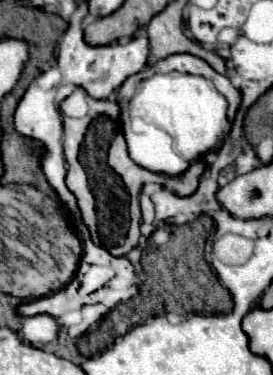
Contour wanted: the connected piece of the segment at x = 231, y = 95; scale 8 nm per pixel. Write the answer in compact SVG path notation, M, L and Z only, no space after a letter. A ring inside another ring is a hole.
M172 54L164 60L158 60L154 66L148 66L128 77L119 89L119 96L122 110L121 132L126 138L130 158L150 172L182 176L190 166L186 164L186 160L196 162L200 160L200 156L220 144L224 132L231 126L227 112L232 116L236 114L242 94L224 74L212 70L198 56ZM210 80L216 84L216 88Z

